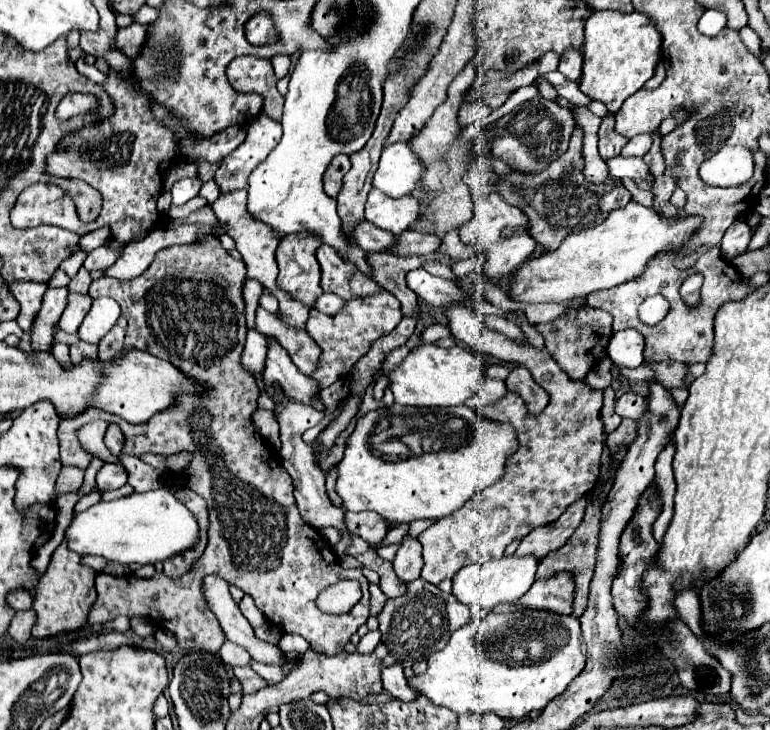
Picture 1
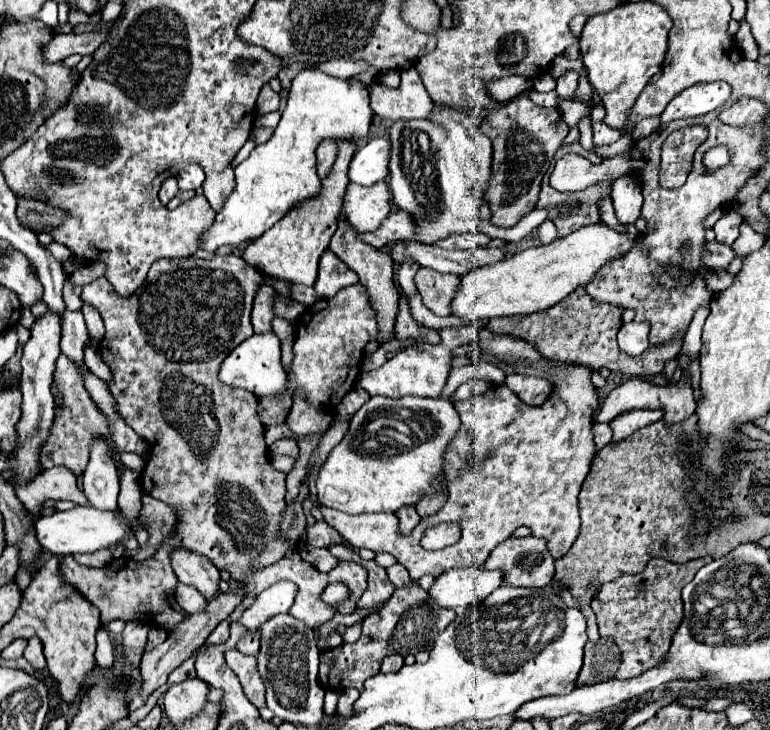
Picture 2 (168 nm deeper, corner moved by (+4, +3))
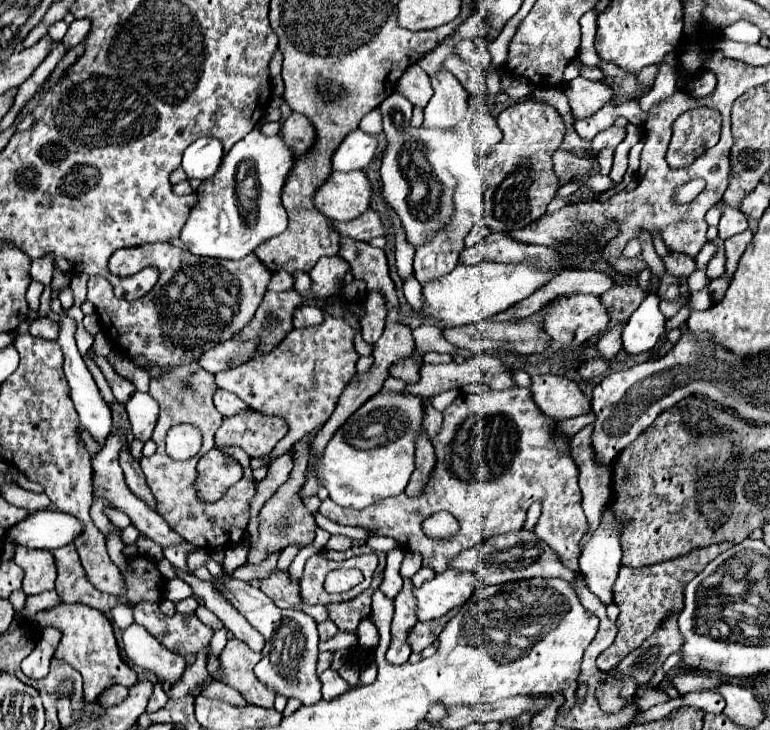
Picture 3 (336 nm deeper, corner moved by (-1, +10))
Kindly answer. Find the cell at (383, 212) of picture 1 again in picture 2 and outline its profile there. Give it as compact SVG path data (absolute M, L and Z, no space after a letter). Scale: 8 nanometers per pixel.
M385 181L363 187L349 183L343 195L343 217L357 233L375 231L391 211L391 195Z

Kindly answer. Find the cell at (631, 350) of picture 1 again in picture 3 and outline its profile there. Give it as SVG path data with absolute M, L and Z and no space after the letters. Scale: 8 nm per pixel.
M648 294L638 310L630 316L628 324L622 330L622 348L628 354L640 354L658 342L664 332L664 314L658 310L660 298L656 294Z

